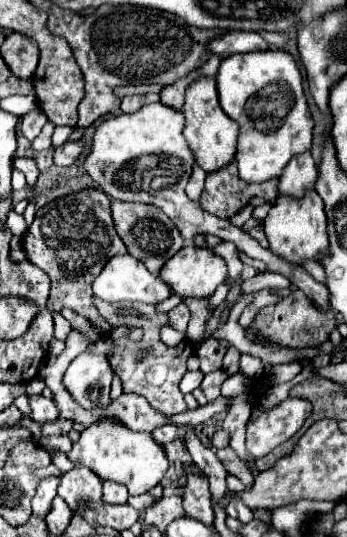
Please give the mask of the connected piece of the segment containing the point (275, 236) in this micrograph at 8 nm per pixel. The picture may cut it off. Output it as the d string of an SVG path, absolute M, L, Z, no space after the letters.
M307 192L307 196L301 200L287 198L287 196L277 198L263 222L263 228L271 252L285 258L293 266L301 266L307 260L321 262L325 256L329 256L327 218L323 212L323 200L319 200L317 192Z

